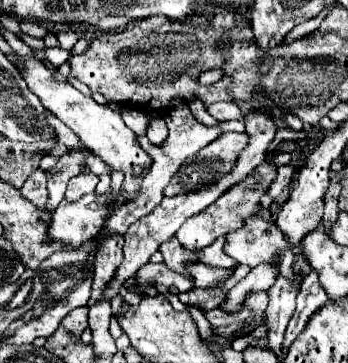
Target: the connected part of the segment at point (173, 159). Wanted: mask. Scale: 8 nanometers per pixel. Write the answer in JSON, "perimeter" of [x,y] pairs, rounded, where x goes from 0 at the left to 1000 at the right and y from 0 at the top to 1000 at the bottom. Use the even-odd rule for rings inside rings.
{"perimeter":[[[526,284],[526,289],[514,289],[514,295],[497,295],[497,300],[480,311],[486,383],[474,388],[468,405],[445,405],[445,399],[428,394],[428,383],[422,383],[420,372],[428,328],[408,306],[388,306],[382,295],[359,300],[359,306],[353,306],[353,333],[382,355],[385,366],[405,372],[405,388],[399,388],[399,394],[405,394],[405,405],[434,427],[440,455],[434,455],[428,477],[417,482],[417,493],[405,499],[394,543],[359,554],[359,559],[353,559],[342,576],[330,576],[330,581],[319,587],[319,598],[307,603],[307,620],[302,620],[307,631],[302,631],[302,642],[330,642],[330,647],[353,647],[353,642],[371,631],[376,614],[388,614],[394,603],[428,592],[428,587],[463,559],[463,548],[468,548],[468,515],[480,515],[480,504],[491,499],[491,482],[503,482],[503,471],[520,460],[520,449],[526,449],[537,433],[549,433],[549,427],[560,427],[566,416],[578,416],[583,405],[595,405],[606,388],[618,388],[618,383],[641,366],[641,355],[635,355],[629,344],[595,350],[595,344],[572,339],[572,333],[549,317],[549,300],[543,300],[537,284]]]}

